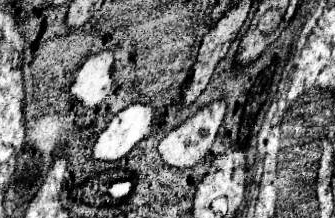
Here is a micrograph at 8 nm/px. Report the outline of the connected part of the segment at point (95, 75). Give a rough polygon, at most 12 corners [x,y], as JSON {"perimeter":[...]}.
{"perimeter":[[115,48],[89,56],[73,98],[95,108],[113,90]]}

